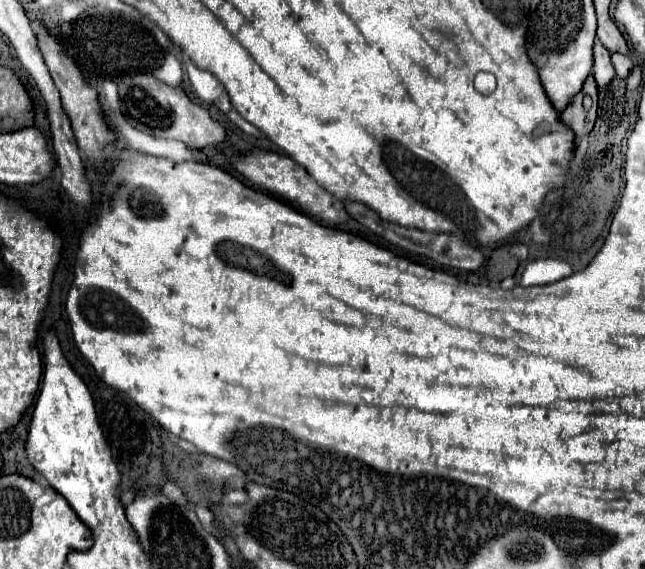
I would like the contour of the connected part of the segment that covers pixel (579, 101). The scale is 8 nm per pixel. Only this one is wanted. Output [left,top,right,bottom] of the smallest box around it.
[561,78,597,142]

